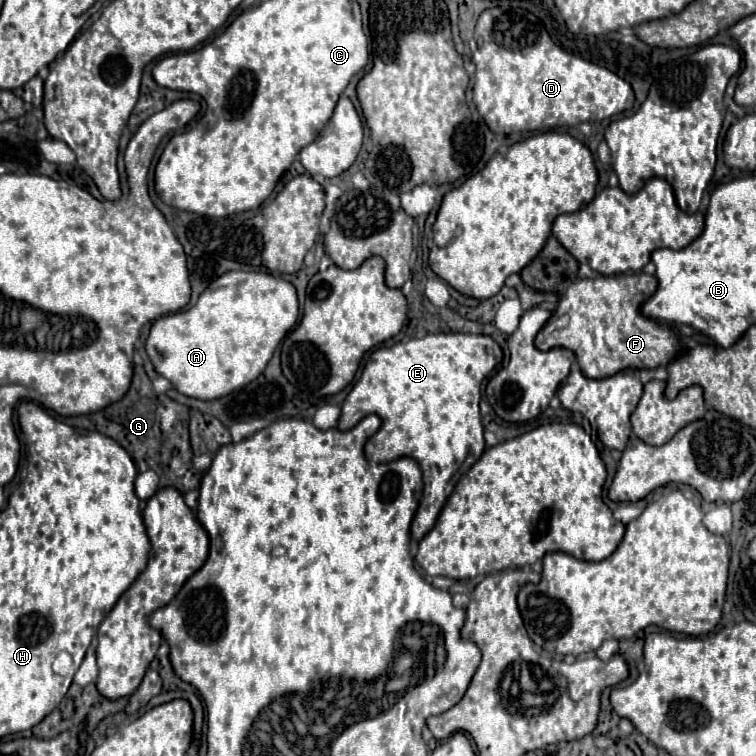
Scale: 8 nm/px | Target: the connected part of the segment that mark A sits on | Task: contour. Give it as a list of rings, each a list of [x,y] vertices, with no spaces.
[[[229,271],[211,283],[189,309],[159,317],[147,335],[145,351],[155,371],[193,399],[211,401],[257,379],[275,347],[299,315],[295,287],[271,273]]]

